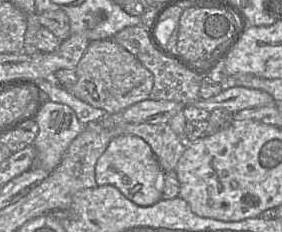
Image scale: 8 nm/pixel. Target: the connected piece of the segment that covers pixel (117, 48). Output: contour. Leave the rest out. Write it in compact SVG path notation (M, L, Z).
M111 39L97 40L89 43L89 46L76 67L77 82L72 88L67 89L79 100L114 114L129 106L149 98L154 85L152 73L128 50Z

